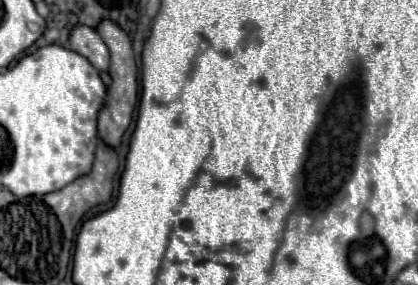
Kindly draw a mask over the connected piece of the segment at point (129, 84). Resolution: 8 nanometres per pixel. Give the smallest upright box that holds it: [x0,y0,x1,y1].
[96,21,138,147]

